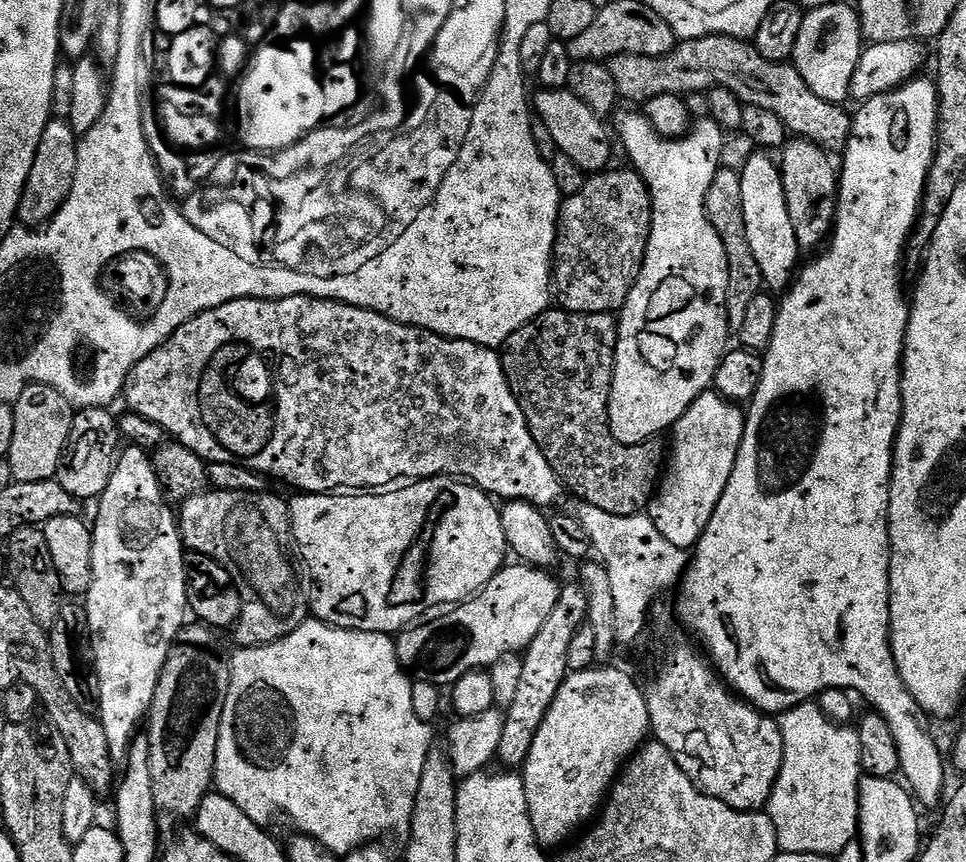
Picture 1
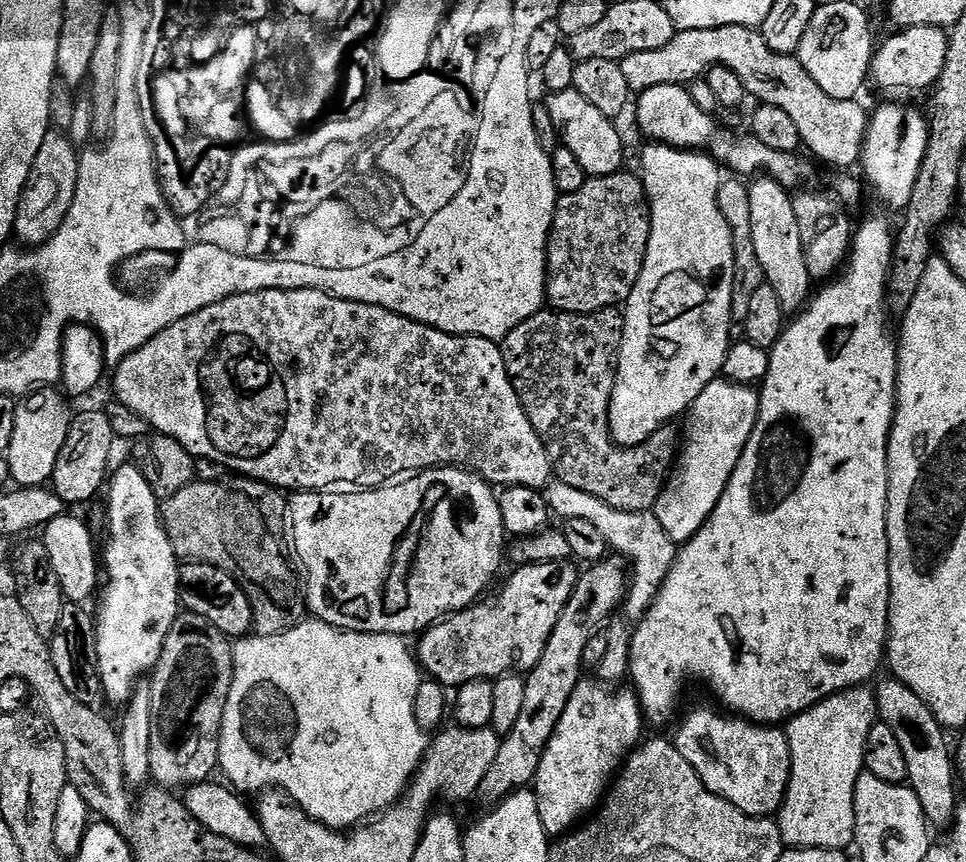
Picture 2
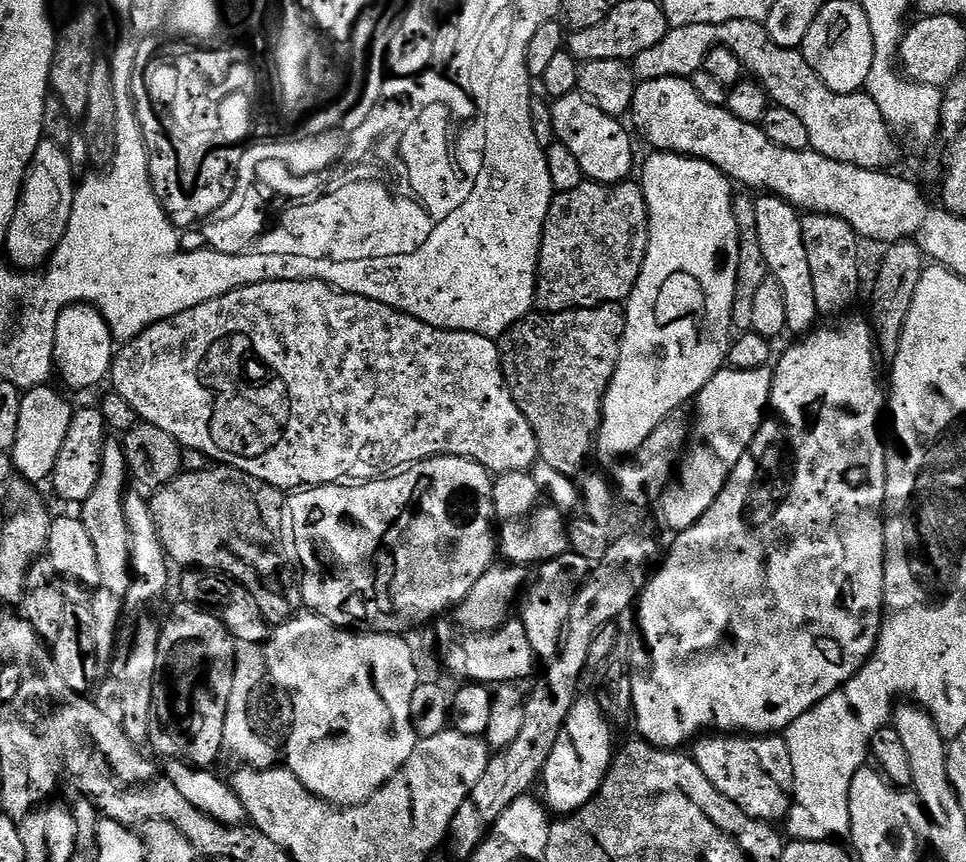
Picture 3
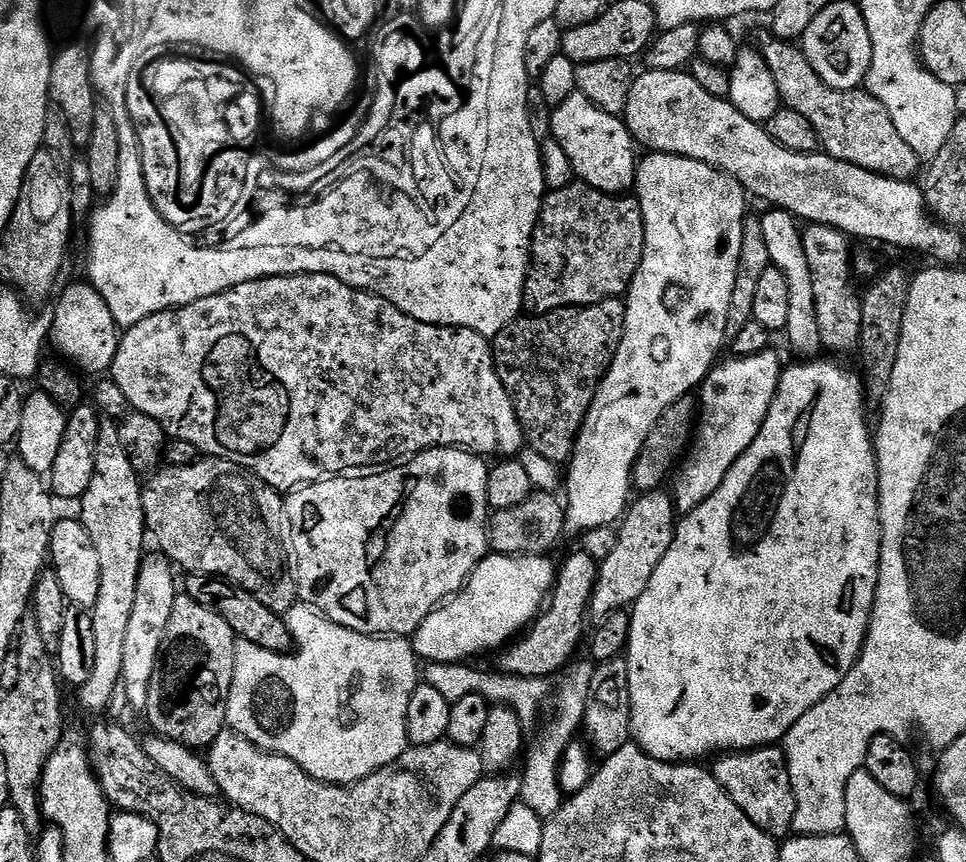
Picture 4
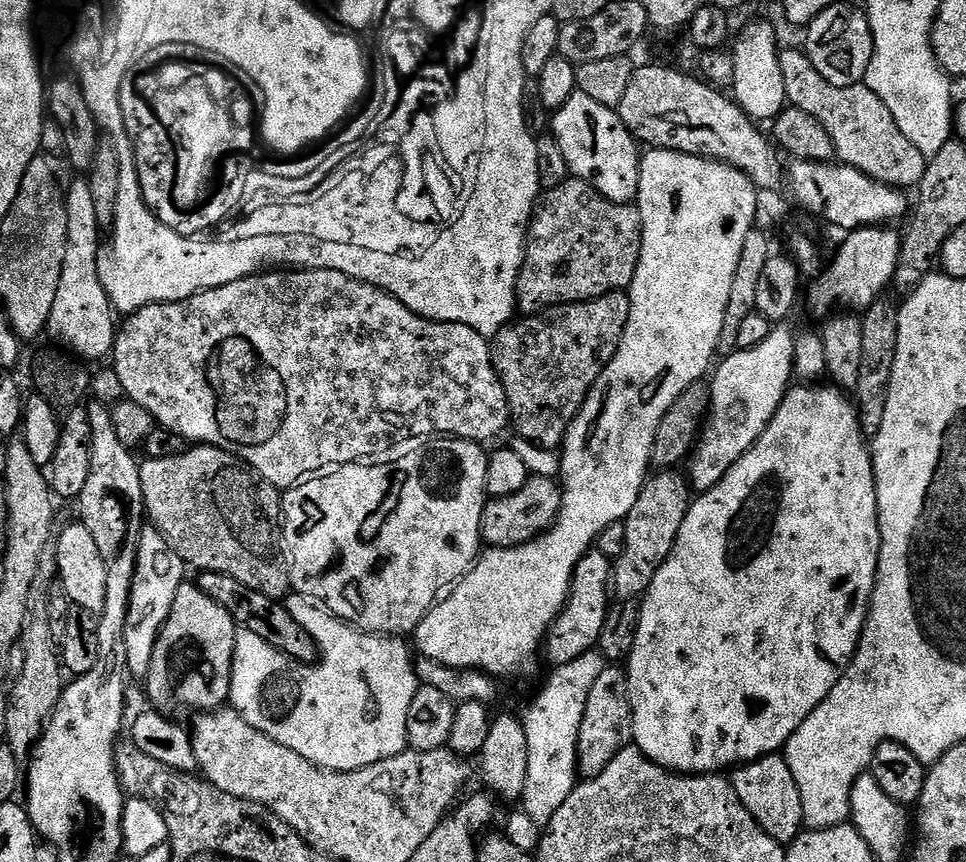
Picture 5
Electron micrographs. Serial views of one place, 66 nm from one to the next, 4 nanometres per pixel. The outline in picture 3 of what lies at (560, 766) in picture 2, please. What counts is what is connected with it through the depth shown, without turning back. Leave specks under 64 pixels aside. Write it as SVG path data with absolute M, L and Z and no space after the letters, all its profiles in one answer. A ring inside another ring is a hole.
M577 695L574 706L558 734L558 742L554 742L554 750L550 750L550 758L546 758L544 767L542 800L553 813L577 812L596 797L618 748L618 743L616 744L615 738L612 737L612 728L613 721L605 716L595 695Z

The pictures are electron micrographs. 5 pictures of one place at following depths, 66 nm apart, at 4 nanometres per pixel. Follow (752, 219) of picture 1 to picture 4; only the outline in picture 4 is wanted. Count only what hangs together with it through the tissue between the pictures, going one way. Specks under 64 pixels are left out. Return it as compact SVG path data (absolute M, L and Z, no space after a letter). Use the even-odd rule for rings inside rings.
M772 208L760 216L762 235L766 238L766 250L770 250L771 267L782 270L790 289L790 307L783 335L788 336L793 357L816 358L825 351L822 333L818 330L818 306L814 306L814 274L806 262L806 250L802 246L802 228L795 216L783 212L781 208Z

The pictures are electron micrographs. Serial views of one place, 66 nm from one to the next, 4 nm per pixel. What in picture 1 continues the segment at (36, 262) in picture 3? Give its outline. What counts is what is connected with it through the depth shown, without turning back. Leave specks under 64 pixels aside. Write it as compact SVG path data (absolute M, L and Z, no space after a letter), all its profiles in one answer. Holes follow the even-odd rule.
M53 118L48 121L42 134L42 142L38 142L38 154L34 158L34 166L30 166L30 178L26 178L24 193L20 199L18 220L24 226L43 226L58 214L58 210L70 198L70 190L74 190L74 174L78 170L78 137L67 119Z

